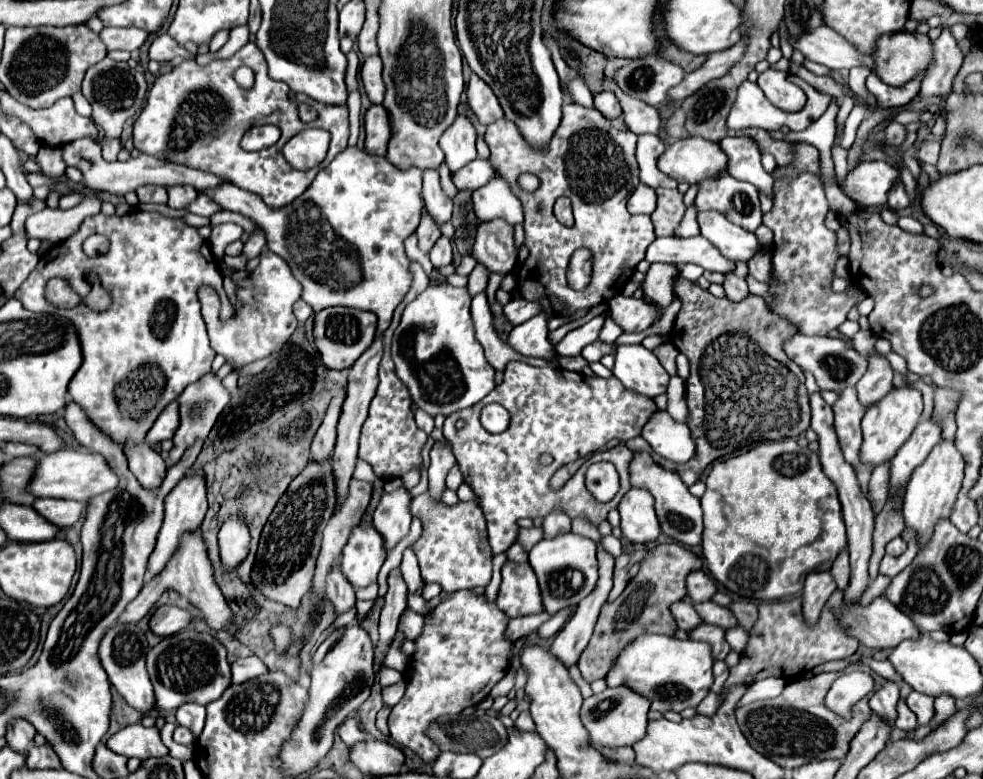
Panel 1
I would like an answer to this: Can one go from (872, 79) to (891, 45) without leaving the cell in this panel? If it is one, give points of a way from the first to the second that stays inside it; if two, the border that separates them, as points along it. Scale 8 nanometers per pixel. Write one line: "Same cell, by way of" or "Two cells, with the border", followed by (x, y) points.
Two cells, with the border (874, 71), (875, 74), (879, 75), (879, 78), (882, 78), (883, 82), (894, 87), (905, 86), (911, 80), (922, 77)

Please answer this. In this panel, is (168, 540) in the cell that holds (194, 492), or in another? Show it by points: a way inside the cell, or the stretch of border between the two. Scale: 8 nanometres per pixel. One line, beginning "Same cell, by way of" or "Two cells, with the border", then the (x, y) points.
Same cell, by way of (181, 516)

